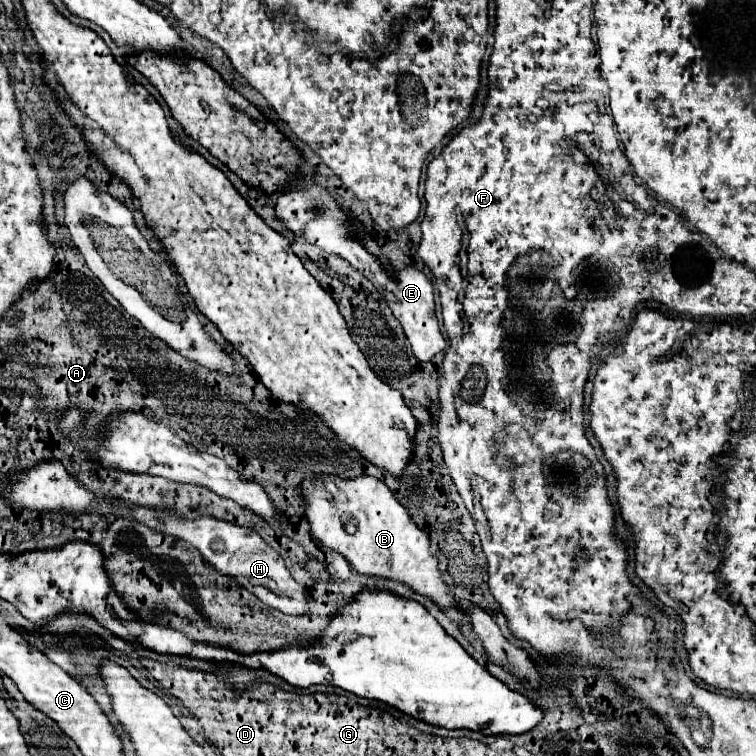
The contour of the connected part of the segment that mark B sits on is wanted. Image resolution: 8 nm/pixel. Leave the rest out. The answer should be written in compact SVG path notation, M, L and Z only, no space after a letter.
M368 475L352 481L340 477L312 477L304 481L302 491L312 535L324 547L342 555L356 573L404 583L412 591L432 599L450 621L464 629L464 637L470 641L476 639L464 611L442 581L438 561L430 553L426 533L410 519L408 511L396 501L394 493L382 481Z

